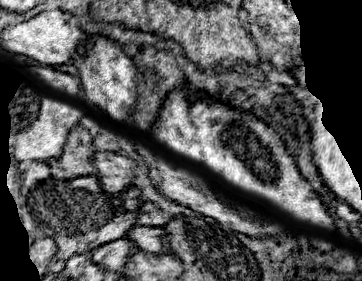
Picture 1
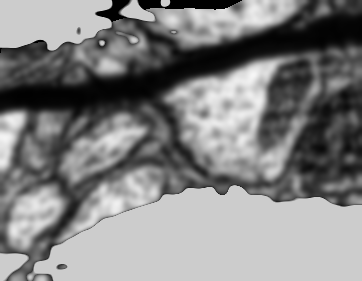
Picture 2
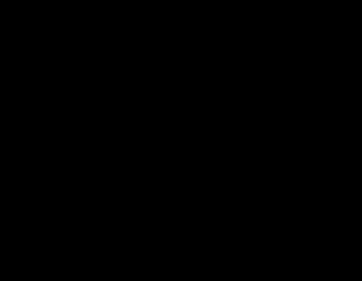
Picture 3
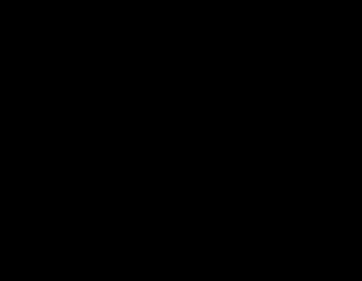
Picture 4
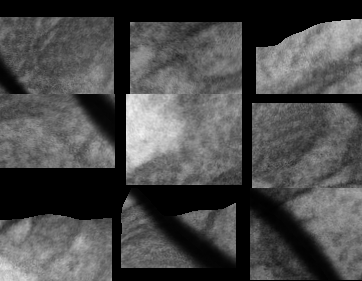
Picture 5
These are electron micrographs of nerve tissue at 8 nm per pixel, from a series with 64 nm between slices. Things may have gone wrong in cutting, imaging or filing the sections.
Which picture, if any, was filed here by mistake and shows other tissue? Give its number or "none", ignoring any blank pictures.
none

